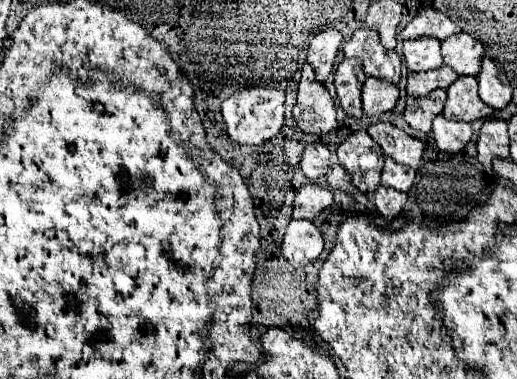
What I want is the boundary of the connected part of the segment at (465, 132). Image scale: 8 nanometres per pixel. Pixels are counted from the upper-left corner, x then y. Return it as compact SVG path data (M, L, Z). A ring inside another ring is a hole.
M438 115L432 123L432 135L434 135L434 141L438 147L450 147L450 149L442 149L442 151L458 153L472 139L472 127L470 127L470 123L450 121L444 115Z

